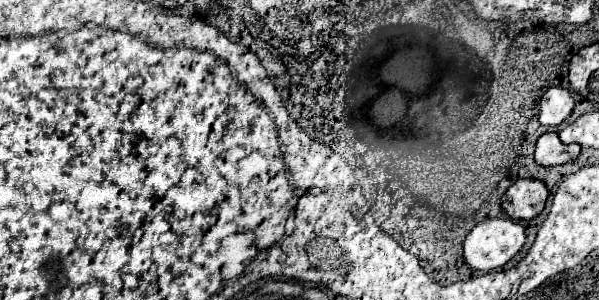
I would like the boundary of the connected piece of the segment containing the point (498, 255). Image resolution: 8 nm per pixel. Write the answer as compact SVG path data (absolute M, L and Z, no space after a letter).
M486 219L464 239L464 261L478 271L506 265L524 245L526 229L512 219Z

